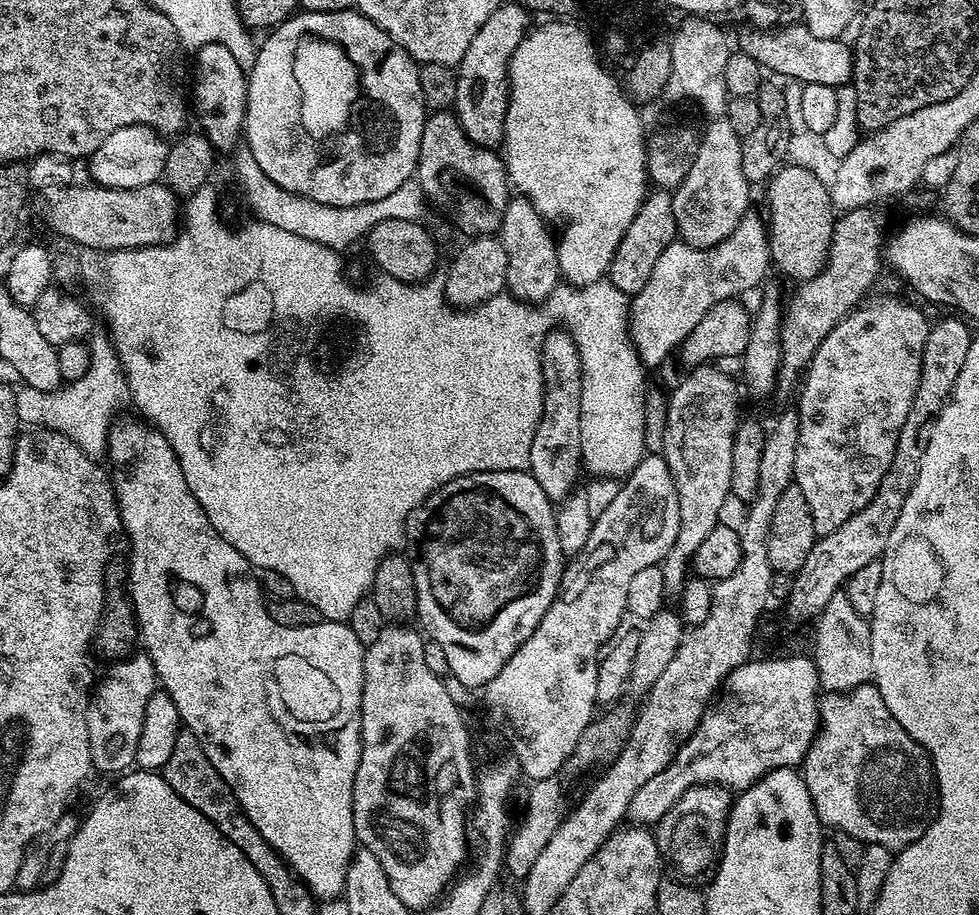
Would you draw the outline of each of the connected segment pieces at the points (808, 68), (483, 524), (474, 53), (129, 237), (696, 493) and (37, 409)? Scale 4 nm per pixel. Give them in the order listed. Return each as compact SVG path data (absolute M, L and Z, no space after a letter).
M793 22L767 30L751 30L740 36L739 51L757 60L769 73L777 72L785 81L796 81L800 85L822 82L822 86L838 89L852 78L853 49L843 39L818 38L810 34L803 22Z
M518 470L471 472L446 482L437 492L430 494L430 498L426 498L411 517L410 528L411 531L416 531L417 556L414 556L412 560L412 573L418 594L416 614L419 627L426 633L427 639L431 643L433 640L440 647L440 652L444 655L449 670L452 671L451 679L455 683L466 686L470 690L483 689L484 685L490 682L490 678L494 678L498 674L498 670L502 670L502 666L506 666L506 662L510 662L510 658L516 653L518 646L522 646L522 642L526 642L526 638L530 638L530 634L534 634L538 622L542 622L542 614L546 614L550 602L554 602L556 591L560 589L560 575L564 573L566 557L559 548L553 501L546 498L546 490L542 490L542 486L538 486L538 482L527 470L523 472Z
M515 2L501 3L478 34L470 42L462 62L455 69L456 103L454 111L466 138L479 148L499 149L504 143L506 110L508 109L508 63L512 61L514 50L523 42L530 31L530 12Z
M157 182L137 188L101 188L95 183L51 185L43 189L44 220L60 236L81 244L81 249L113 252L119 248L145 248L155 244L168 244L175 238L182 224L182 200L167 184Z
M707 362L691 369L686 375L688 377L686 377L673 392L670 392L670 395L667 397L668 413L666 414L665 442L662 455L666 466L670 466L670 474L674 478L674 490L678 494L678 538L674 538L674 546L670 546L670 554L666 554L666 558L659 565L662 578L664 579L664 587L668 590L672 590L672 588L676 588L676 590L683 589L685 581L688 580L690 576L690 565L692 563L693 554L698 550L698 546L702 546L702 541L708 537L710 530L714 530L714 526L721 523L722 516L720 516L720 511L723 510L724 503L730 500L731 463L733 461L737 423L741 419L742 413L740 413L740 396L736 393L735 382L732 381L726 373L719 372L716 368L719 367L713 366L711 363Z
M95 327L86 340L86 367L82 378L69 381L55 392L40 391L23 385L17 389L16 405L21 425L34 426L62 433L75 442L94 461L107 455L108 434L119 415L118 410L128 404L131 396L127 376L121 366L109 331Z

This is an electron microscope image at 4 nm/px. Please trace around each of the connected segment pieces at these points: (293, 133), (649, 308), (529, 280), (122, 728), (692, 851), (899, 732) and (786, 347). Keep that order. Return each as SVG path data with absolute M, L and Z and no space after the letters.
M359 10L346 12L305 12L297 11L283 20L267 33L268 41L261 43L256 49L256 61L247 73L248 77L248 109L244 115L243 139L254 154L254 162L262 166L266 178L270 182L278 182L282 190L290 190L299 196L310 198L314 202L322 202L326 206L352 207L359 203L375 202L398 190L407 180L416 175L418 150L422 146L422 130L426 119L422 82L420 81L420 65L412 59L405 48L398 48L392 39L373 20L366 18Z
M746 214L725 240L709 248L691 248L689 244L673 242L666 246L666 250L662 250L658 262L654 262L654 270L650 270L650 278L646 278L646 286L642 286L642 290L630 300L628 331L632 333L632 344L645 369L652 370L668 355L671 357L712 306L739 297L739 292L750 291L767 274L768 268L770 272L768 230L761 217L759 220L752 215Z
M516 194L509 199L498 233L502 246L506 246L506 288L525 304L539 305L562 280L556 253L558 240L548 228L549 221L536 213L525 196Z
M143 650L133 651L123 658L117 659L116 664L108 672L104 681L95 685L94 691L88 697L88 709L86 710L86 730L90 734L90 754L97 773L116 772L123 774L135 765L136 751L138 750L138 738L142 734L142 718L146 718L146 702L158 691L158 681L154 662Z
M699 784L686 790L659 824L655 825L656 846L663 859L676 867L677 877L700 876L719 861L733 799L733 793L718 784Z
M872 682L858 686L850 693L829 692L821 695L820 726L816 729L816 737L810 746L810 750L804 756L802 775L806 786L810 790L810 798L814 802L814 810L825 829L850 834L854 838L861 840L865 846L877 844L878 846L886 846L893 850L910 846L910 842L922 838L922 834L932 825L932 820L938 811L936 771L932 769L932 761L929 760L928 753L925 752L919 742L914 738L910 738L910 734L906 734L906 730L902 730L902 726L898 726L898 718L894 718L894 714L890 714L890 710L886 710L886 702L882 702L882 694L877 690L875 683Z
M872 206L866 208L849 208L843 214L837 215L835 217L836 225L832 231L832 241L830 242L830 250L828 251L828 261L825 262L824 268L814 278L799 281L799 283L793 287L796 289L793 290L792 297L790 297L789 300L786 300L786 303L783 305L782 319L780 322L780 345L782 346L782 362L780 363L780 379L776 381L776 392L779 393L779 395L782 394L784 396L788 396L792 391L793 395L793 393L797 391L798 385L801 383L804 373L808 371L810 362L814 358L814 354L818 350L818 346L822 346L822 342L826 338L826 334L830 334L830 330L834 330L834 326L838 323L838 321L843 320L849 312L853 311L853 309L855 309L857 305L863 301L860 299L862 299L863 296L871 290L872 283L874 283L875 280L879 278L880 260L882 264L882 257L886 252L886 235L884 236L884 216L882 213L876 211L880 210L877 210Z

